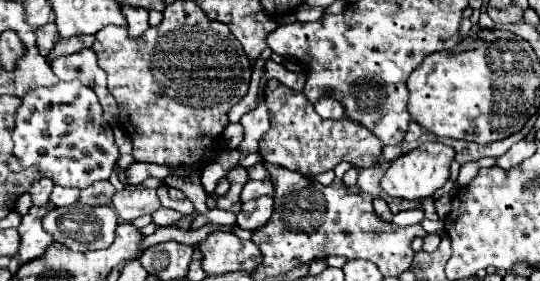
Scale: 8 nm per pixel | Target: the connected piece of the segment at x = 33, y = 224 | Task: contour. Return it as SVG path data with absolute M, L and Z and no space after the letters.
M53 204L45 206L31 206L31 210L23 216L23 222L19 226L21 232L21 252L19 252L19 262L23 264L25 260L33 260L45 252L45 248L53 242L53 236L49 236L41 224L43 216L53 210Z

